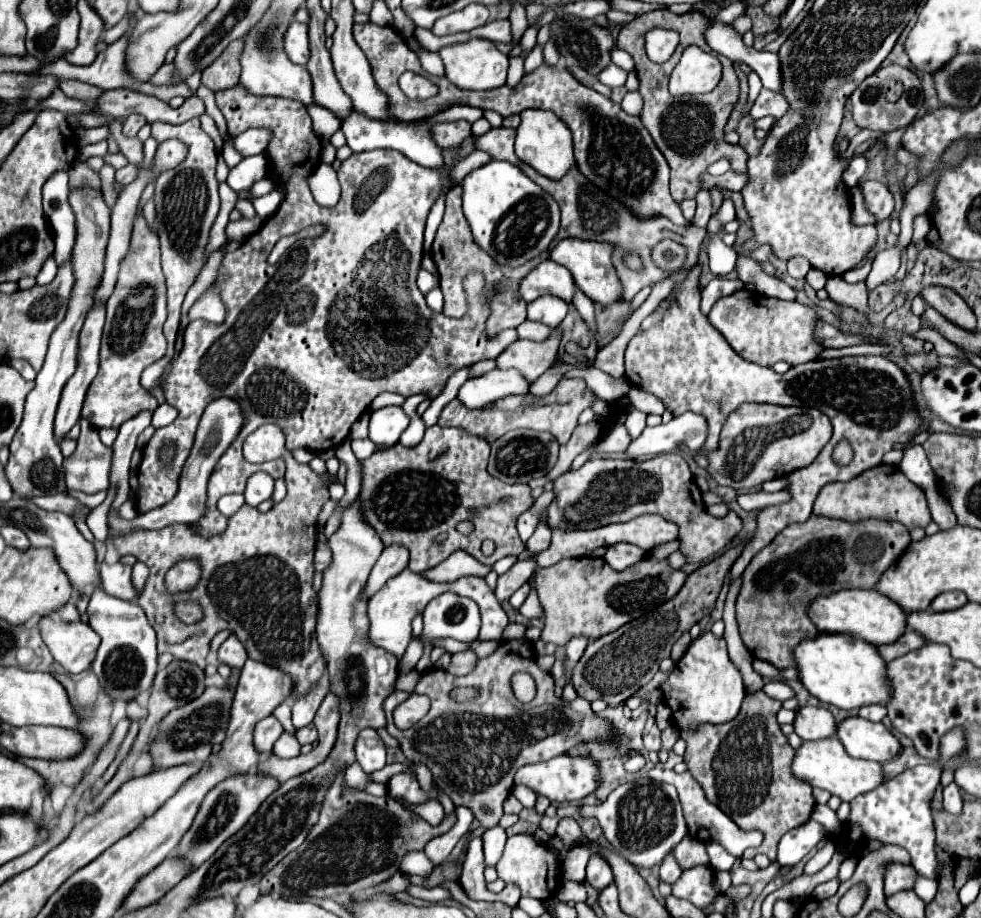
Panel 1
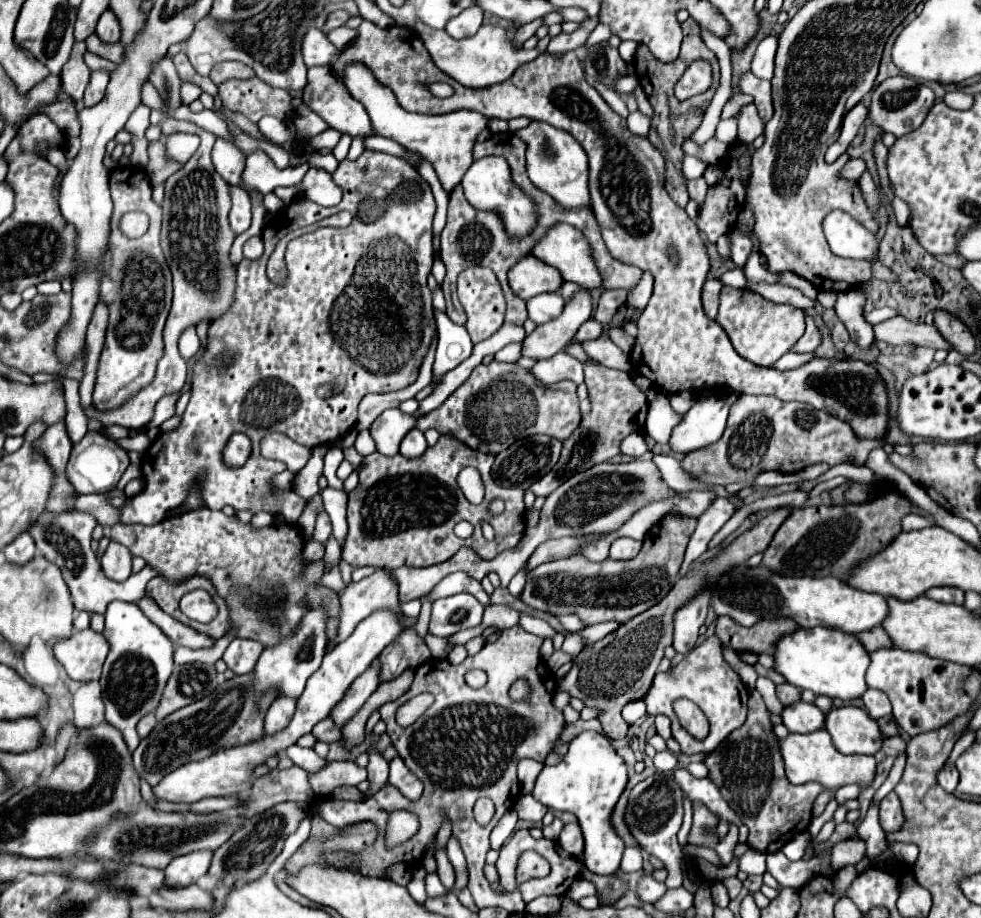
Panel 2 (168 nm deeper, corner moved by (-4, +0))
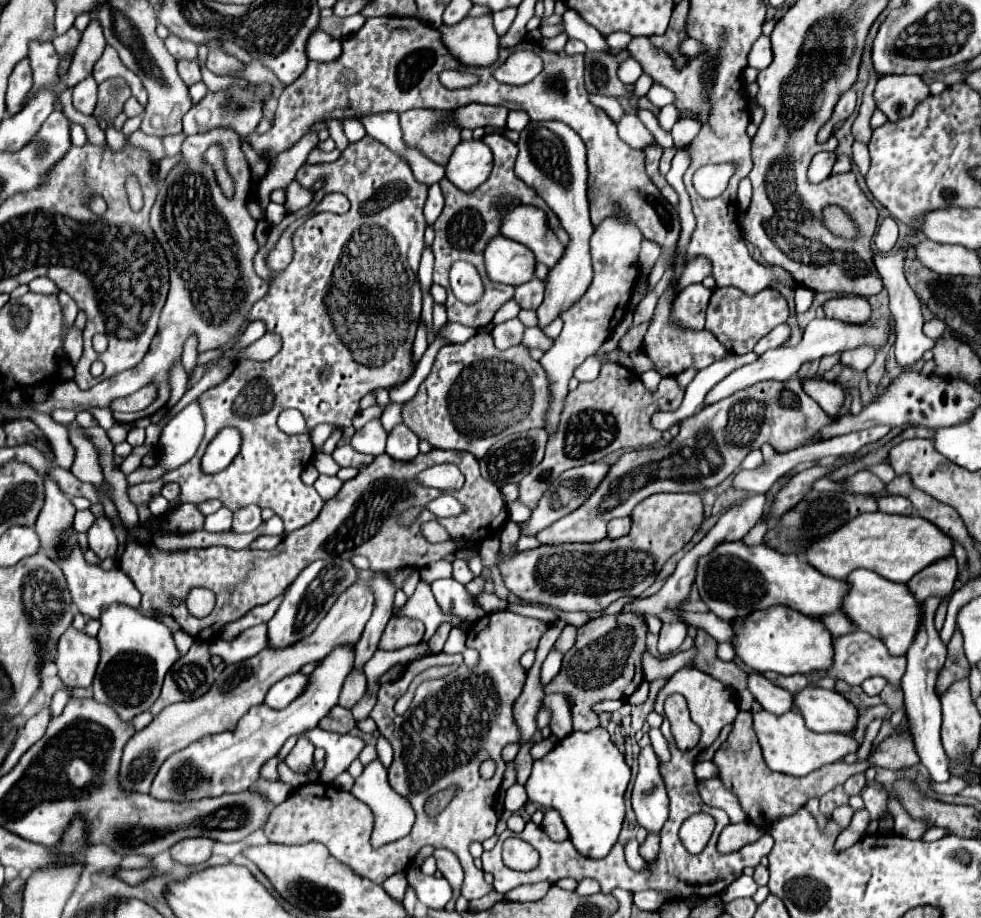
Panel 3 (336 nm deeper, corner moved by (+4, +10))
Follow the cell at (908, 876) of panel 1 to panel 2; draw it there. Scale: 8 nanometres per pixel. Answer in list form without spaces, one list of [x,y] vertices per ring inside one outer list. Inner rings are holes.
[[[849,837],[843,839],[839,843],[835,843],[833,847],[833,867],[835,869],[843,869],[845,865],[851,863],[859,863],[861,857],[865,855],[865,841],[859,837]]]

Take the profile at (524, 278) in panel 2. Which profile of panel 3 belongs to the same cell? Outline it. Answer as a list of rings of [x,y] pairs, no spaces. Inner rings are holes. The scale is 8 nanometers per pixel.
[[[497,237],[485,249],[485,265],[489,279],[517,287],[535,277],[537,259],[525,245]]]

